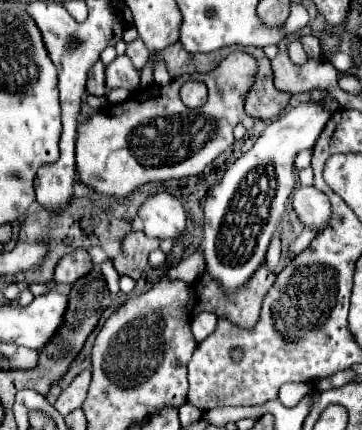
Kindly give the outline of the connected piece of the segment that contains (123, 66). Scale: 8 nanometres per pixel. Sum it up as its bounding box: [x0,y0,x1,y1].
[105,56,139,92]

